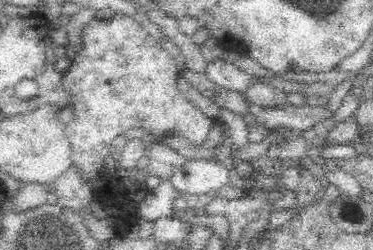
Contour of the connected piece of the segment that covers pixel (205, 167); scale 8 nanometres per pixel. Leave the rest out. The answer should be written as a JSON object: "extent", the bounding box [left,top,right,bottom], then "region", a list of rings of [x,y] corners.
{"extent":[171,160,229,194],"region":[[[188,160],[171,176],[172,185],[180,192],[202,194],[218,192],[228,184],[229,171],[219,161]]]}

